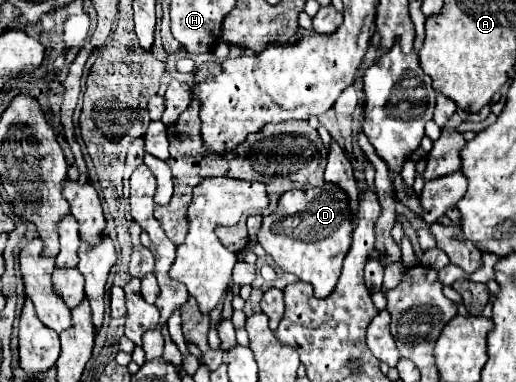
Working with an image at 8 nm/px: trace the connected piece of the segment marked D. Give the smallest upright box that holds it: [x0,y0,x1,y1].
[257,187,353,299]

